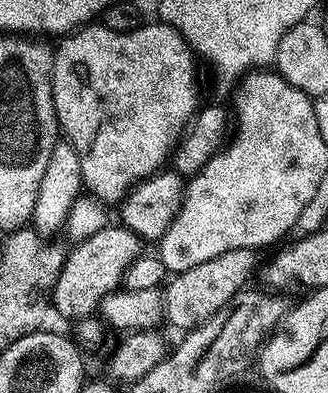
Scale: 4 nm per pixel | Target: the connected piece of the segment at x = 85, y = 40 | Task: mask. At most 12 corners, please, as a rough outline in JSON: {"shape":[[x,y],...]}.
{"shape":[[87,23],[52,99],[85,192],[121,202],[200,108],[171,25]]}

